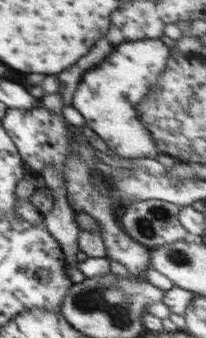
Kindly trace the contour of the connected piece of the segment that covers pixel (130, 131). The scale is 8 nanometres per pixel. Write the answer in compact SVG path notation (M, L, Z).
M160 39L129 40L117 45L107 59L89 69L77 84L72 106L115 155L123 159L155 159L160 155L156 140L139 119L137 105L145 99L149 87L157 83L161 71L168 67L170 55L169 47Z

